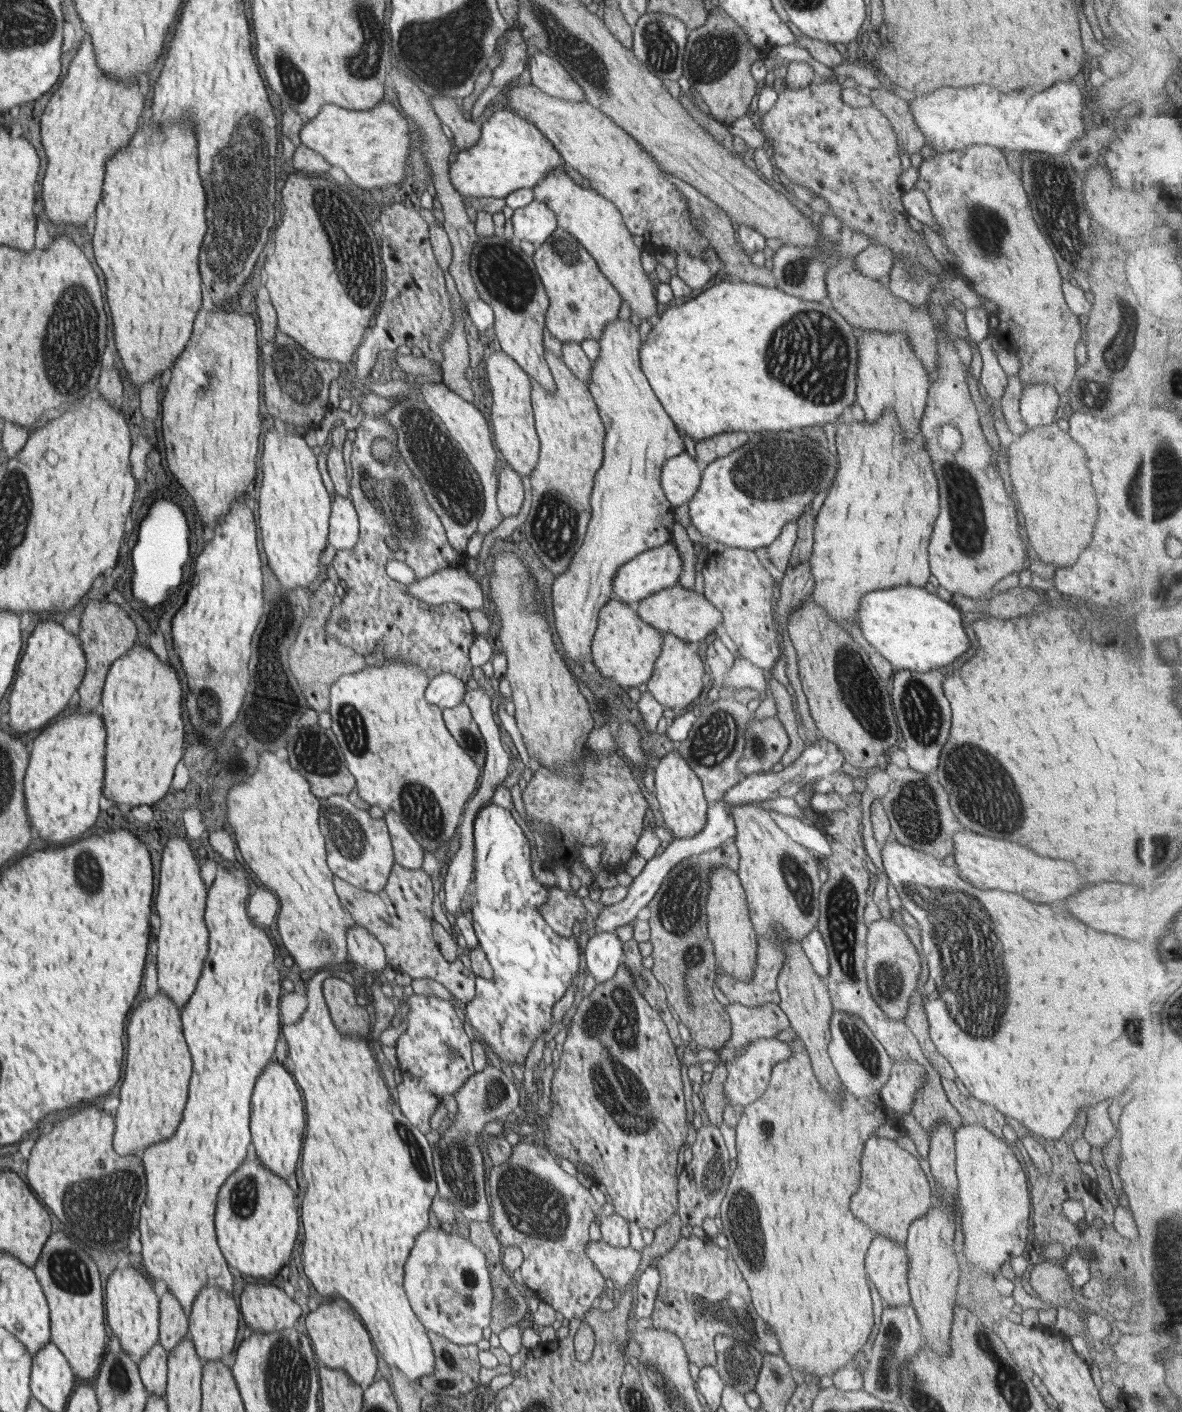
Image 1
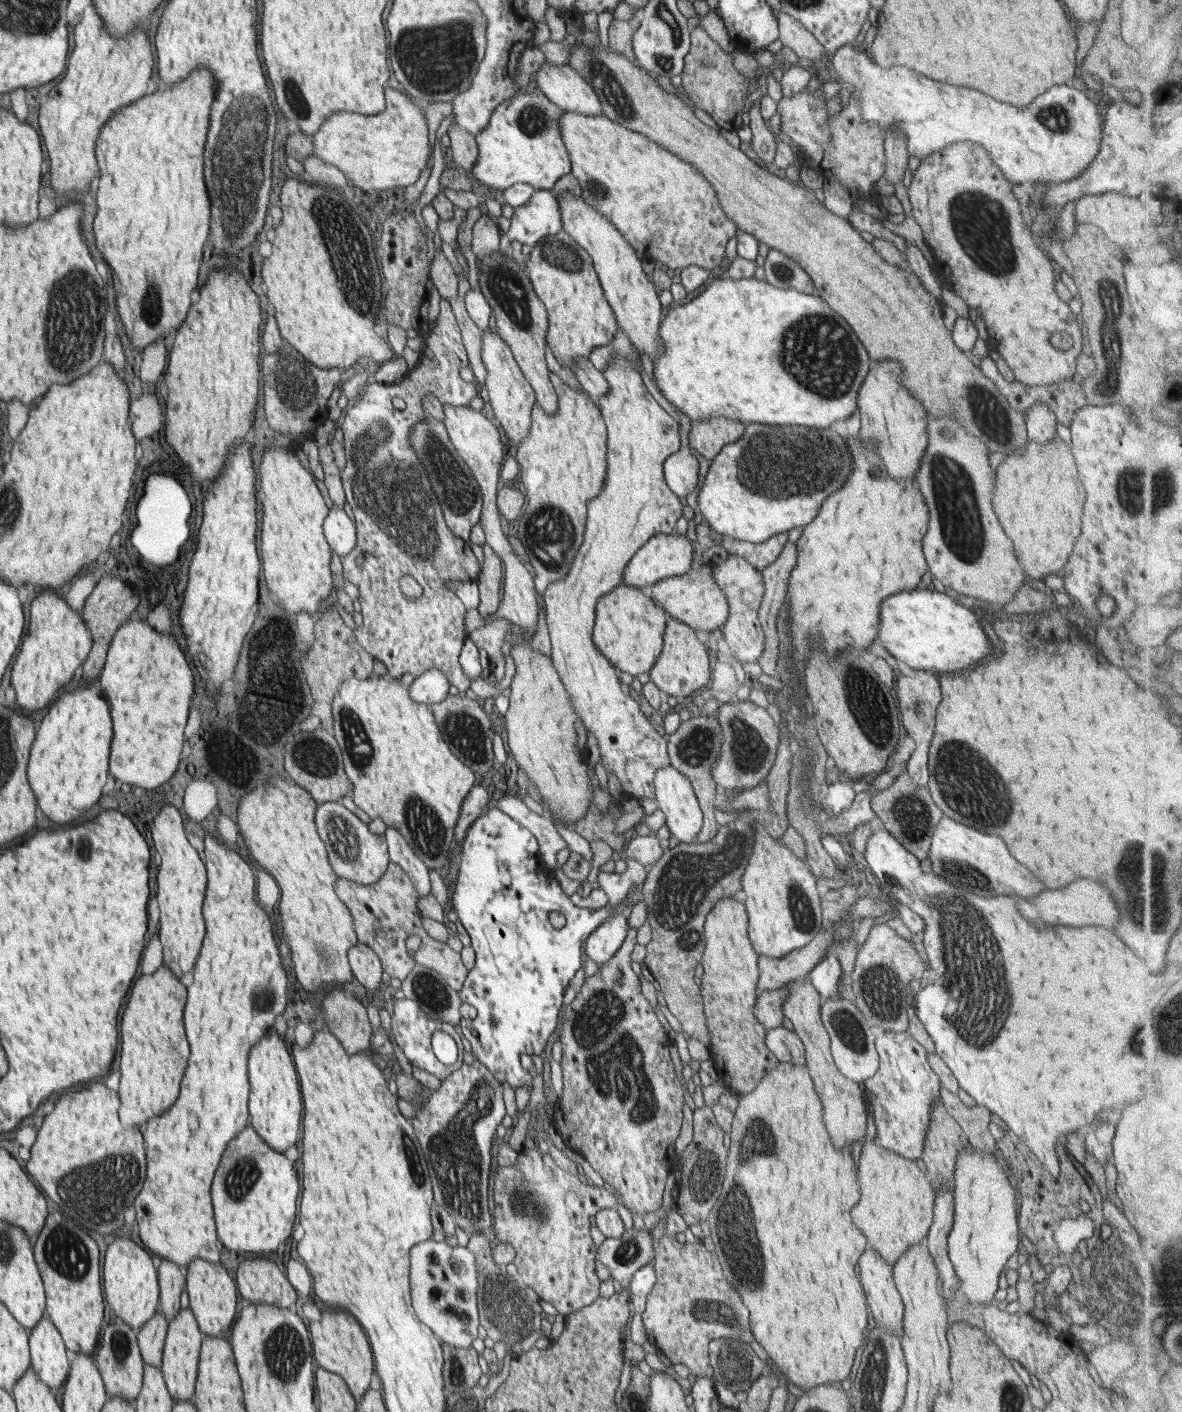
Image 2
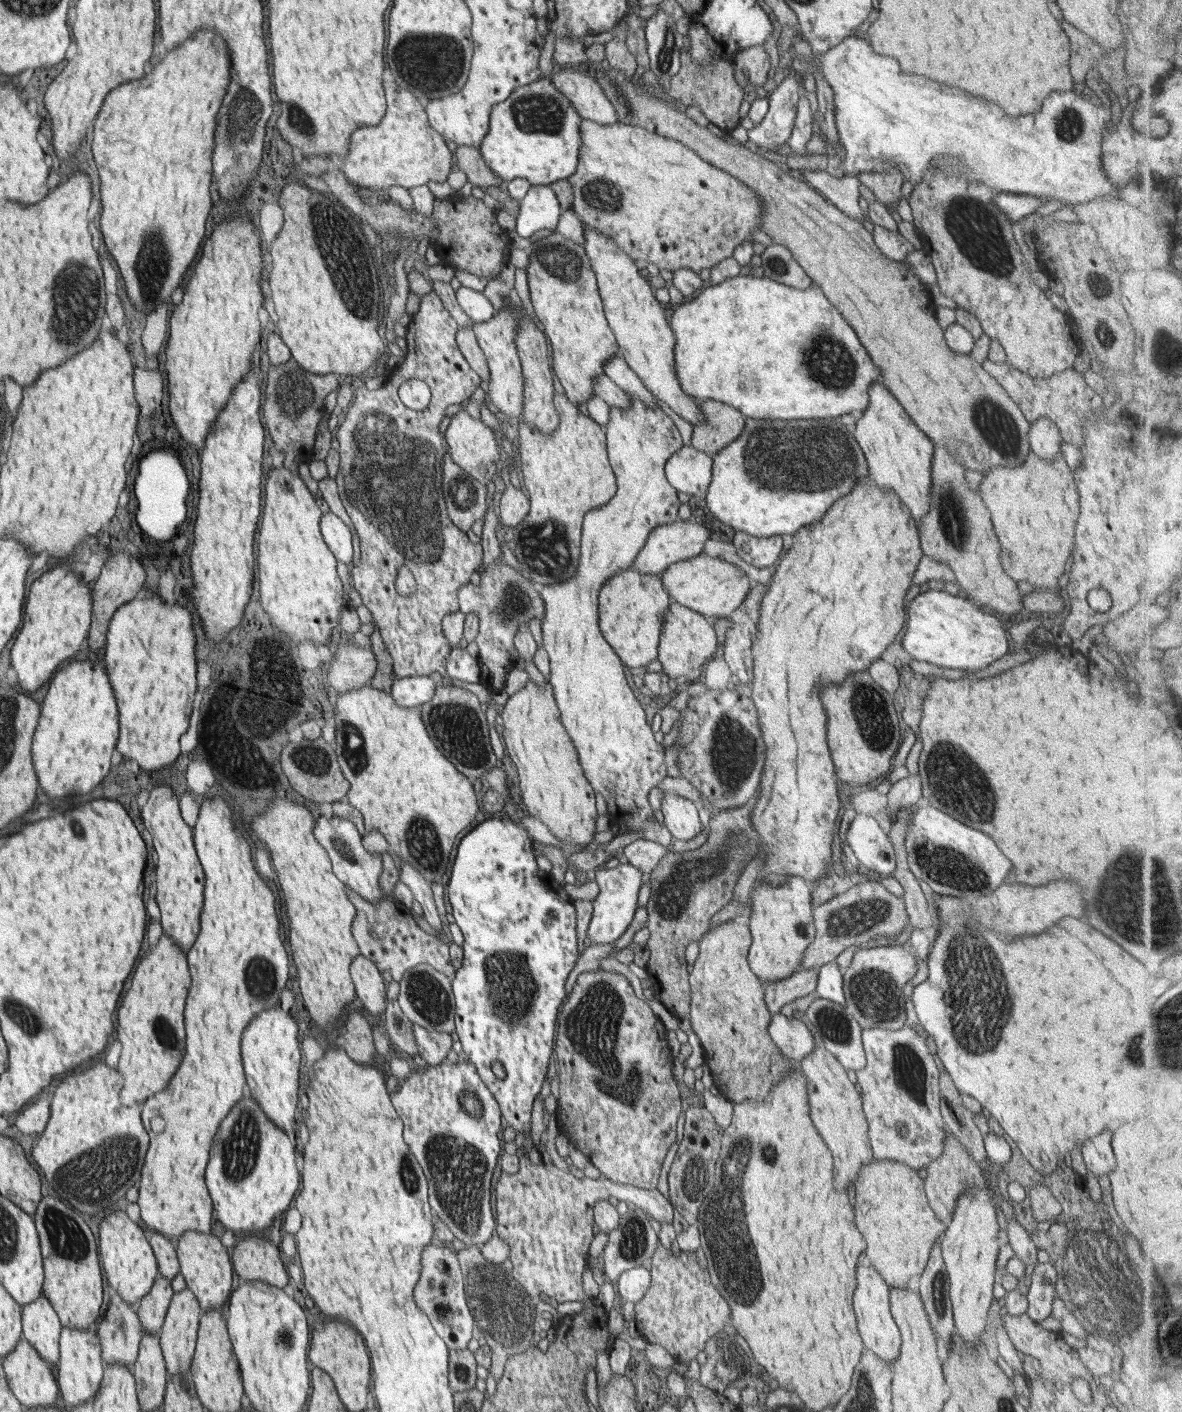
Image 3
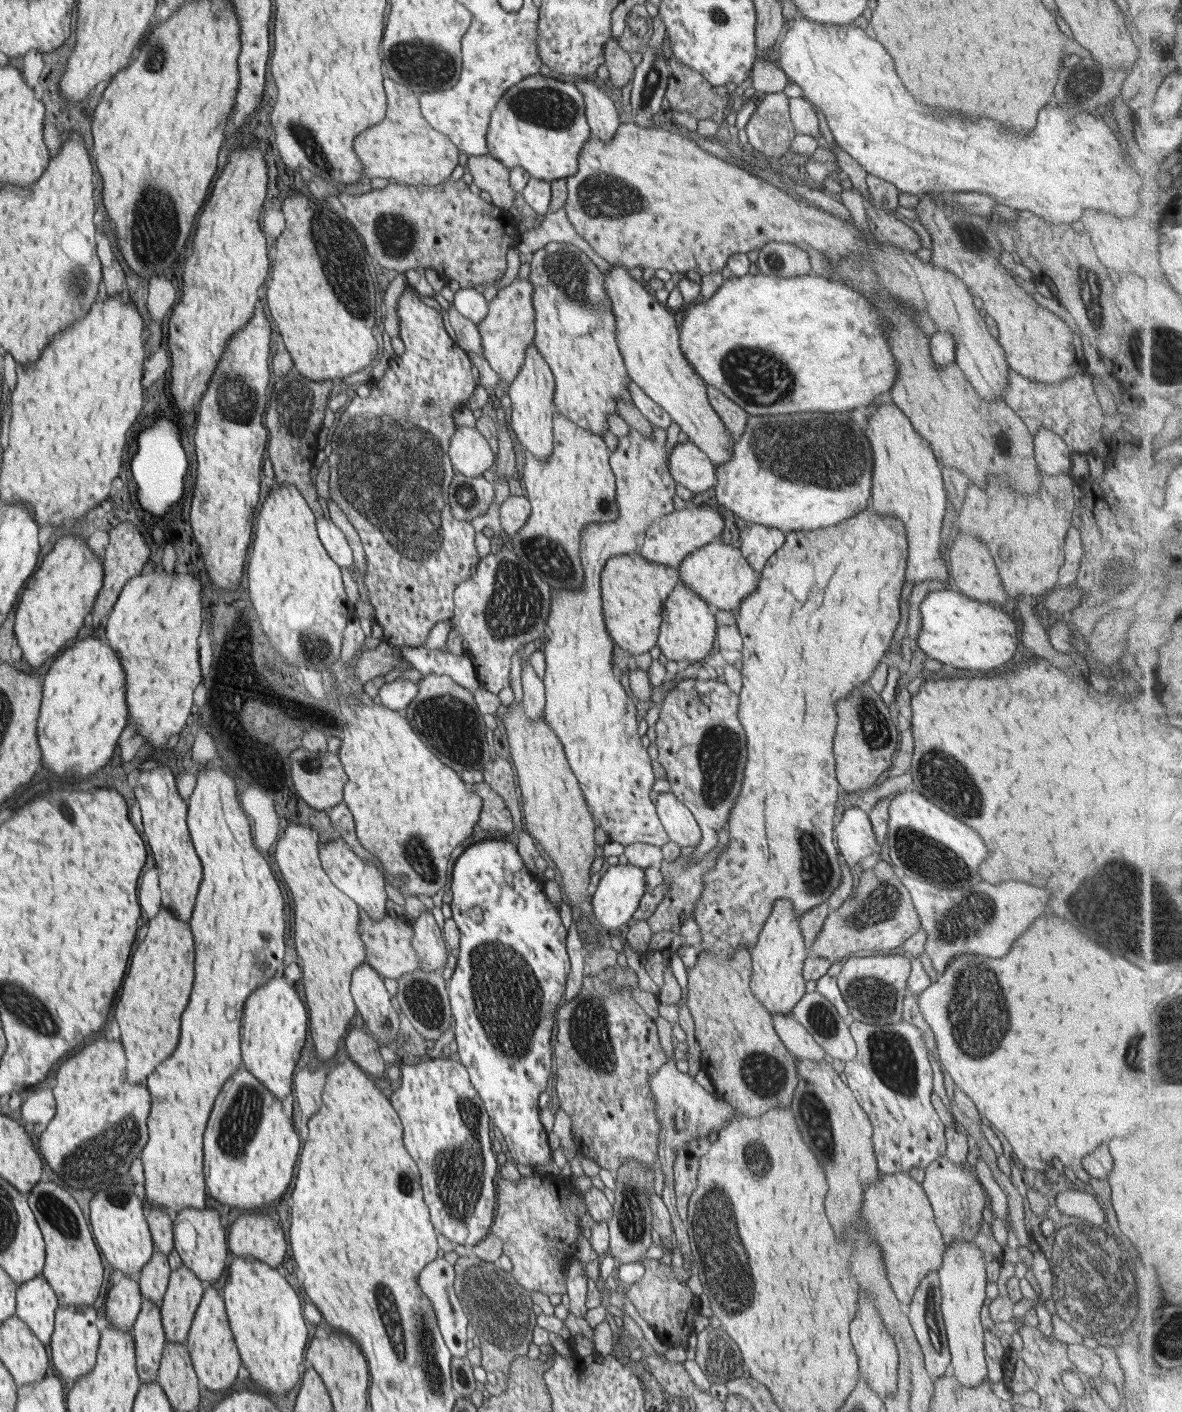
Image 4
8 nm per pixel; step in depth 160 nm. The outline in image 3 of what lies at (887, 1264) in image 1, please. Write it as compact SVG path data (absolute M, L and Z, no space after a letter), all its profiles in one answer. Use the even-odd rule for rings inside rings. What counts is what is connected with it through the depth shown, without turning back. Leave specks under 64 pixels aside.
M858 1266L856 1278L858 1284L854 1292L853 1307L857 1316L856 1328L862 1337L864 1348L872 1350L884 1361L893 1362L901 1353L901 1334L891 1311L891 1288L873 1266Z

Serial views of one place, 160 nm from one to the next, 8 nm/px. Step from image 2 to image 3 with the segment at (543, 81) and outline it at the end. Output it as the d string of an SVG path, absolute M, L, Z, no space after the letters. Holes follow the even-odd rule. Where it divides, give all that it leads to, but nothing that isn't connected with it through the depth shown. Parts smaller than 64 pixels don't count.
M566 68L550 78L554 87L572 103L582 119L606 126L618 122L612 103L606 99L602 87L587 71Z

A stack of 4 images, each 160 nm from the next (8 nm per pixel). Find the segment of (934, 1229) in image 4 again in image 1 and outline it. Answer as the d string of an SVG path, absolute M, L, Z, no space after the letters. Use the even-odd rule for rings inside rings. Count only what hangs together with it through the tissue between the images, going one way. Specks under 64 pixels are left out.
M872 1135L866 1141L862 1156L862 1184L850 1200L856 1218L864 1220L874 1235L884 1235L905 1243L908 1229L932 1206L932 1190L928 1176L912 1153L901 1148L894 1139Z

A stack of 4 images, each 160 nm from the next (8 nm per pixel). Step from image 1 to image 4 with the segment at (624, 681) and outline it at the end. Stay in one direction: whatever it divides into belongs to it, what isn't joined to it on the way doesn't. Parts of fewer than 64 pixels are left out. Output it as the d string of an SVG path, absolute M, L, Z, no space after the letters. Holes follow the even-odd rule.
M638 550L608 558L601 575L601 600L605 628L617 648L636 656L657 645L664 602L679 580L678 567L650 563Z

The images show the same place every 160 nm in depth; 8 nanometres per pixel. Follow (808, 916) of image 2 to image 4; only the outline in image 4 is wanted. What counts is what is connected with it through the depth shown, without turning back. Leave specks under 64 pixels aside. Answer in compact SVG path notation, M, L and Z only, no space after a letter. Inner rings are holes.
M780 899L773 904L771 913L763 923L762 930L751 948L750 988L754 996L770 1013L790 1013L798 1001L807 993L803 977L803 966L809 955L797 912L792 901Z

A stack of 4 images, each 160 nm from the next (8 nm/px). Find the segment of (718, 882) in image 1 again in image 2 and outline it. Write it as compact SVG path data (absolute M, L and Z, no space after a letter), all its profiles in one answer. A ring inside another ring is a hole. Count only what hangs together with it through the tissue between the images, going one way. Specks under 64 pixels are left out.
M741 895L721 898L705 920L706 946L701 958L704 975L701 997L709 1028L710 1062L734 1062L734 1068L714 1068L725 1088L732 1094L746 1094L756 1089L760 1080L780 1062L766 1047L765 1030L754 1014L759 985L759 954L748 936L749 918Z

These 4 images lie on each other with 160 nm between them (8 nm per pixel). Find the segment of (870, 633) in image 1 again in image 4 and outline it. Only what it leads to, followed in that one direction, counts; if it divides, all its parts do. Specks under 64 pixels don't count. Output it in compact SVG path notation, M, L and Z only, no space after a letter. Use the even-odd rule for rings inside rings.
M949 585L940 591L930 592L920 604L920 614L922 614L922 628L914 645L930 658L942 664L950 664L956 669L988 674L1001 671L1012 663L1011 658L1016 654L1018 644L1018 632L1015 622L1001 605L968 598Z

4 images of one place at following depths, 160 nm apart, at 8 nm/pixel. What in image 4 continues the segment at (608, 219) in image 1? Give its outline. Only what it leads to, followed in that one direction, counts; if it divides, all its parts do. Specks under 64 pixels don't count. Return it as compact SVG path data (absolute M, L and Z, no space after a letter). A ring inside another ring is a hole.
M612 265L604 275L604 288L616 319L617 345L630 380L672 417L689 441L708 455L717 471L717 467L731 459L736 440L712 408L707 385L692 369L680 348L679 328L673 313L623 266Z

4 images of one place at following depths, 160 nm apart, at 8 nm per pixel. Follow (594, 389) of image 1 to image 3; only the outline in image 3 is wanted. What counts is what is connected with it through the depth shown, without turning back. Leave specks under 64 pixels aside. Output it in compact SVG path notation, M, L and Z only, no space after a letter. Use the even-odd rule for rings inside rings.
M628 397L631 399L628 408L610 407L610 419L604 426L607 455L617 482L616 494L604 506L589 510L586 514L576 574L564 583L545 585L542 590L542 601L545 603L545 615L542 618L543 647L549 654L548 682L552 685L561 721L577 748L581 768L588 782L595 792L600 792L604 798L615 798L612 802L616 802L619 812L626 815L620 817L615 824L625 824L630 830L627 833L639 832L644 839L653 840L670 849L674 838L665 825L652 818L654 811L648 802L650 790L667 776L665 748L654 739L654 732L650 729L646 714L624 677L622 661L615 650L606 643L600 631L599 593L612 575L633 565L653 528L671 524L678 519L678 507L684 498L665 477L665 464L672 454L683 447L683 443L676 425L661 408L648 406L640 399Z

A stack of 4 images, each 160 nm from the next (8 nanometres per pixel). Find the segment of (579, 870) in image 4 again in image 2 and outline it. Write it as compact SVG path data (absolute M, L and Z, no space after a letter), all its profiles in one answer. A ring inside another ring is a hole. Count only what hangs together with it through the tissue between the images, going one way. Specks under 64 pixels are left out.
M524 644L515 645L509 653L516 665L511 682L510 708L503 724L508 730L510 756L536 784L542 796L546 815L548 808L570 828L589 809L593 784L588 776L587 730L576 714L568 691L560 680L551 656Z

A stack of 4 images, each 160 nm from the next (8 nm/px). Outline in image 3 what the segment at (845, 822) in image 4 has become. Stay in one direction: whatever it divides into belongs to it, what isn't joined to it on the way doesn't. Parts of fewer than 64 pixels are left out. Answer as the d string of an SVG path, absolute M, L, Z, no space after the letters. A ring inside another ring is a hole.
M856 814L850 823L846 840L845 843L864 866L893 878L897 869L896 854L891 840L872 815Z

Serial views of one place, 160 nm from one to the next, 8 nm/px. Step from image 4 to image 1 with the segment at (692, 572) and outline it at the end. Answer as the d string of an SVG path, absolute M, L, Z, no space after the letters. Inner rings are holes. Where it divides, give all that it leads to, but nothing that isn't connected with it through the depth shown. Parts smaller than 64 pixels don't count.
M681 584L650 595L636 604L635 609L644 622L660 633L672 634L688 644L709 640L723 625L722 613L704 595L696 593L694 589L685 590Z

